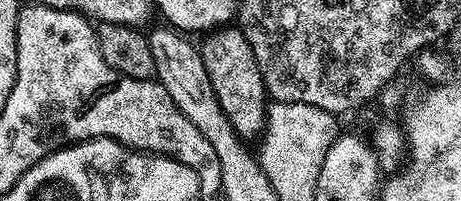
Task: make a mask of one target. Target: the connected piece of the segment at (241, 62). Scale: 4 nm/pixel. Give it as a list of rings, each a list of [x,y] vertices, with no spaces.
[[[234,25],[212,31],[200,43],[204,69],[208,69],[208,81],[219,99],[219,105],[228,117],[232,129],[243,141],[257,140],[266,130],[266,108],[268,96],[260,65],[256,65],[256,53],[244,37],[244,33]]]

